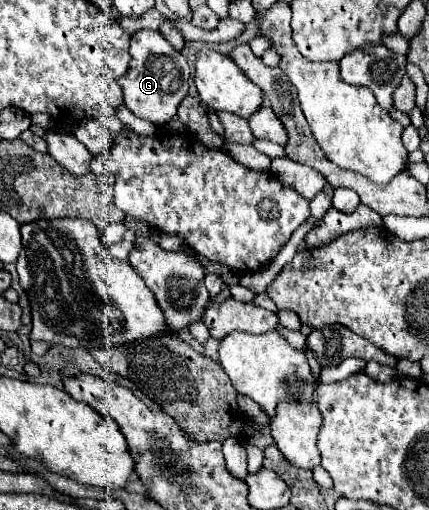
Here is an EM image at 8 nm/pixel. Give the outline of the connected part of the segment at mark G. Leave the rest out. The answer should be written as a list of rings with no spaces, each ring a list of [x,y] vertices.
[[[137,30],[131,36],[131,62],[119,86],[123,88],[125,106],[139,118],[149,120],[151,124],[165,124],[177,114],[177,106],[187,96],[189,90],[189,66],[187,58],[177,52],[159,32],[155,30]]]

